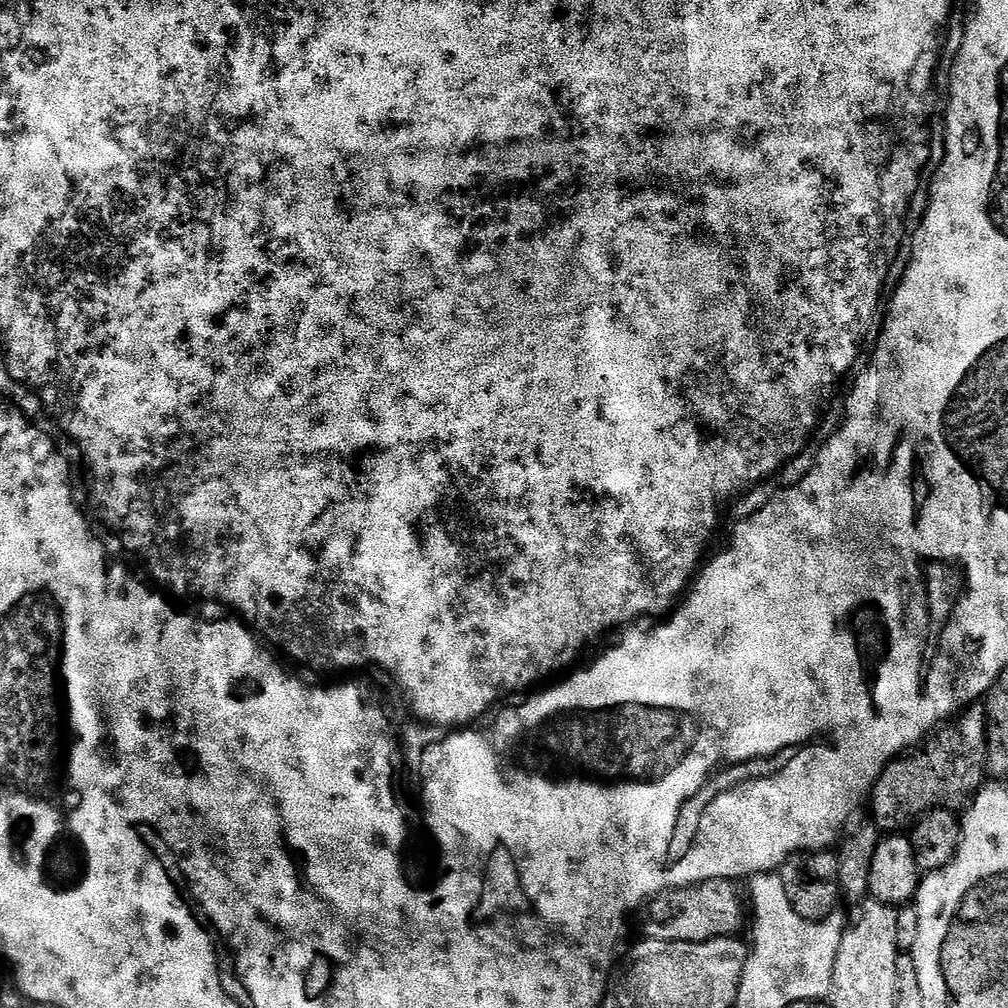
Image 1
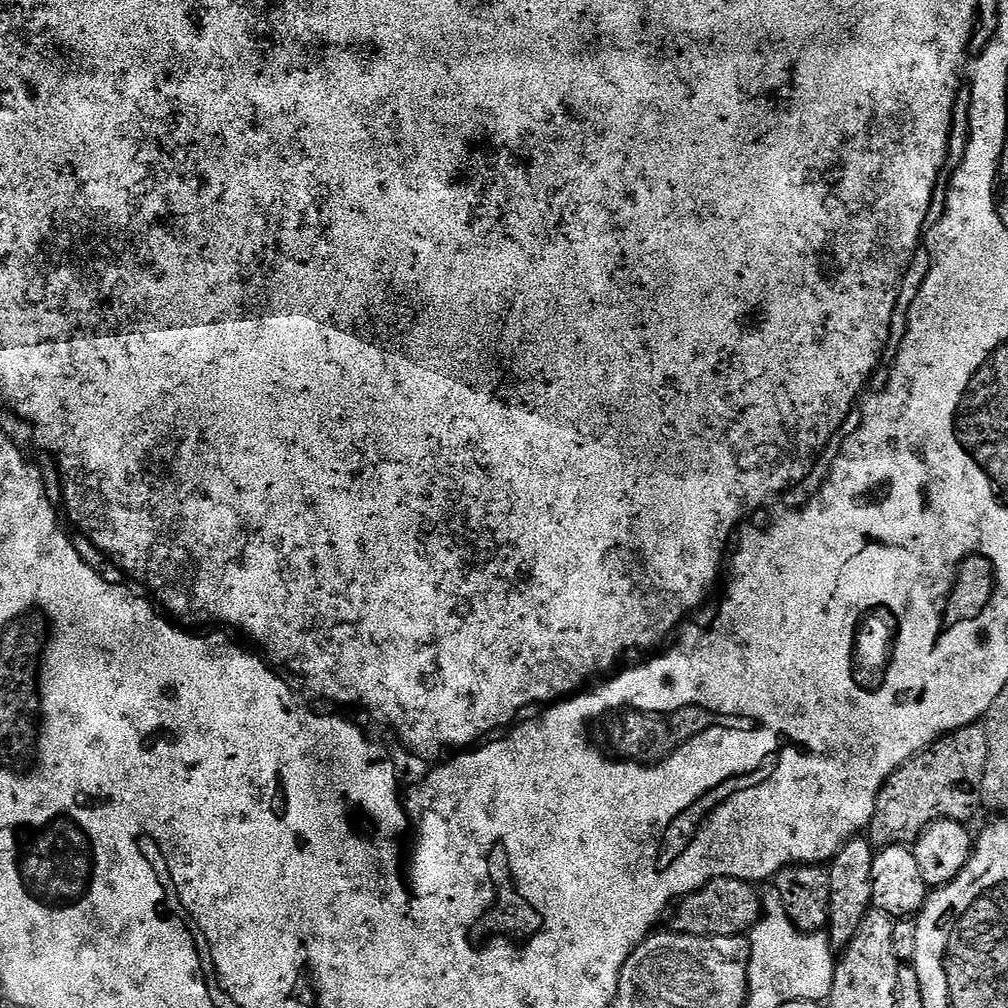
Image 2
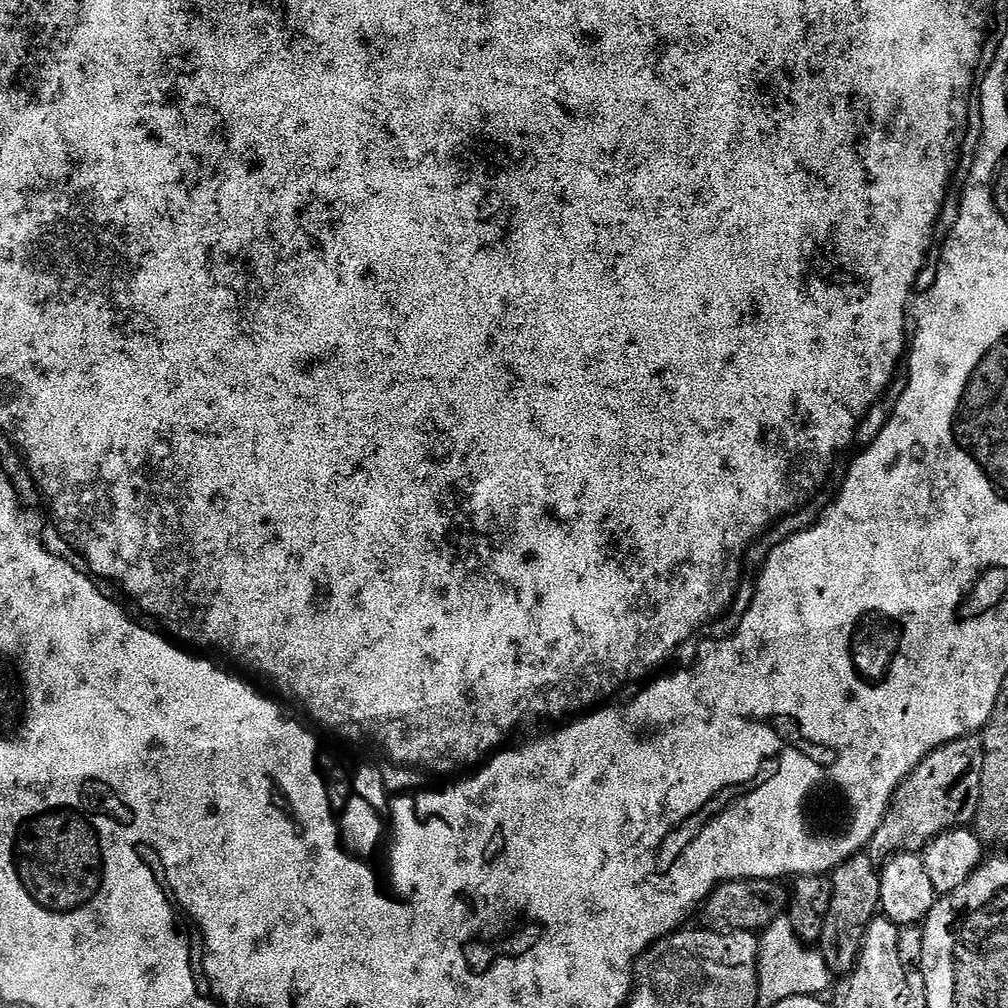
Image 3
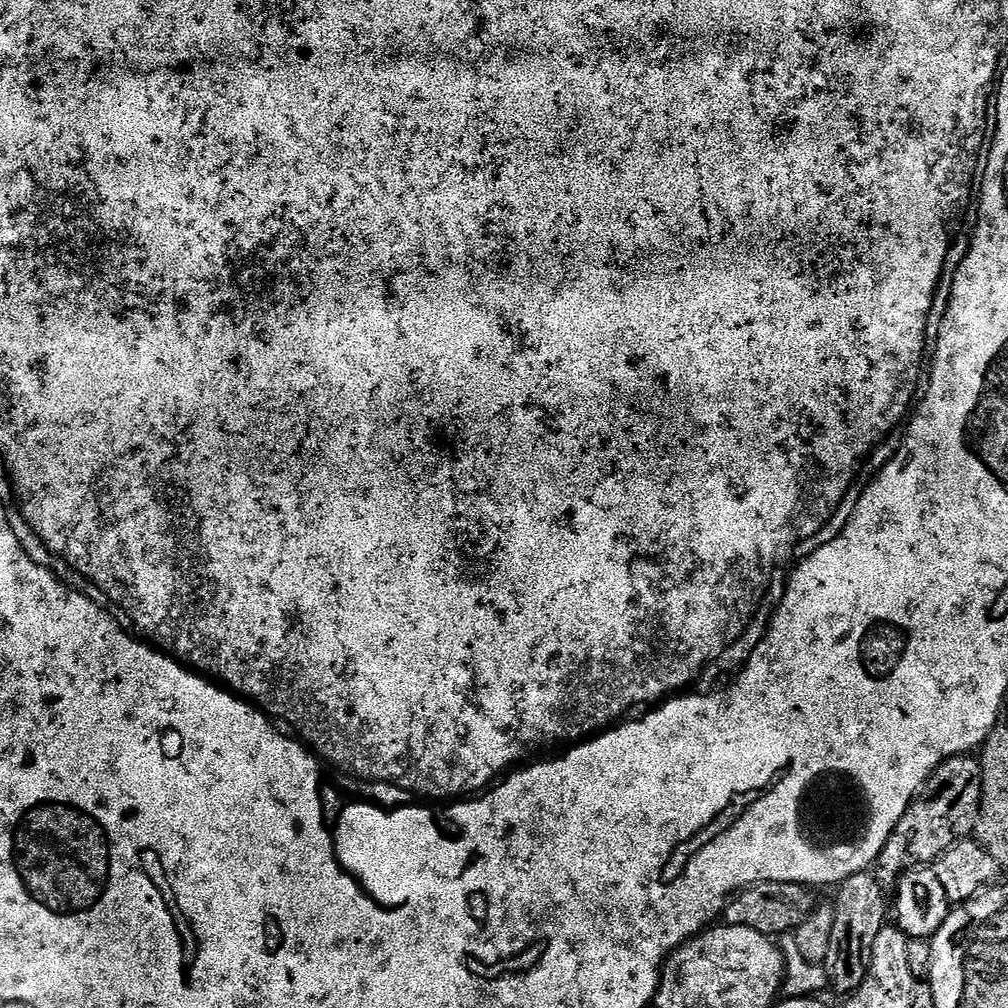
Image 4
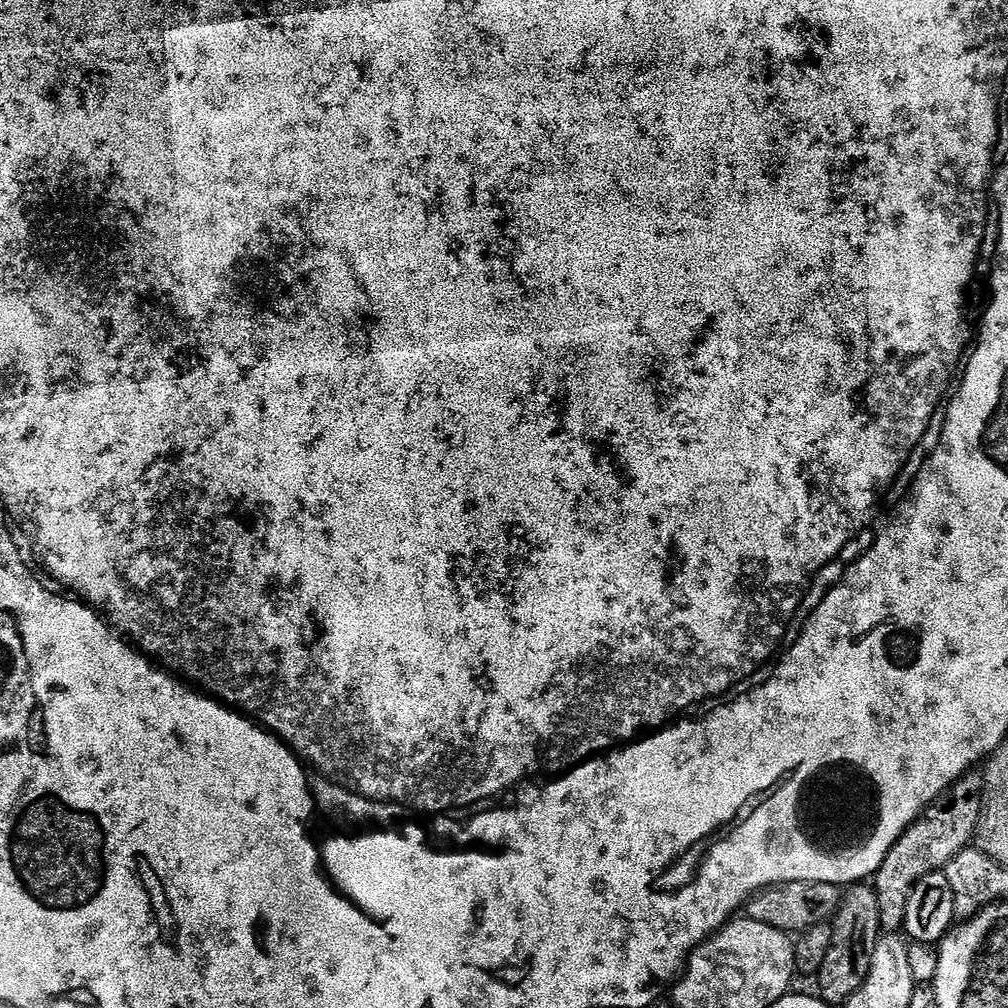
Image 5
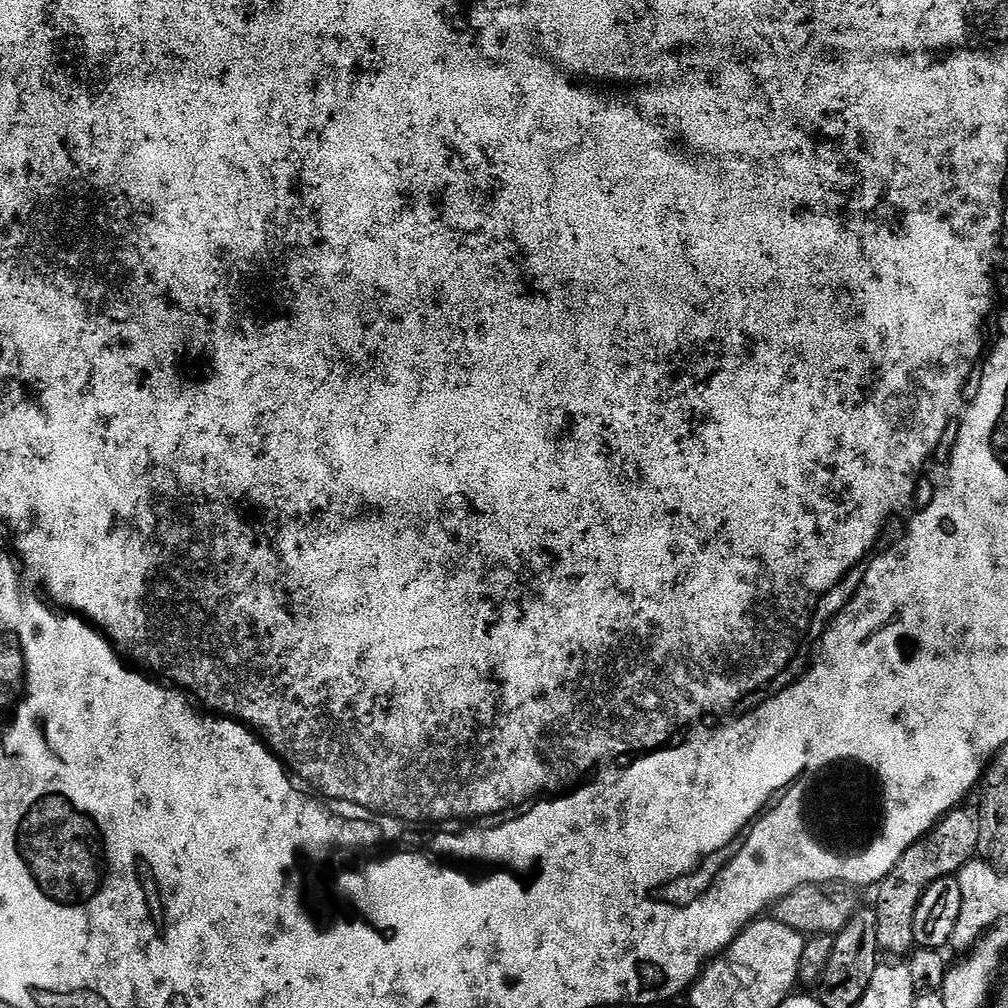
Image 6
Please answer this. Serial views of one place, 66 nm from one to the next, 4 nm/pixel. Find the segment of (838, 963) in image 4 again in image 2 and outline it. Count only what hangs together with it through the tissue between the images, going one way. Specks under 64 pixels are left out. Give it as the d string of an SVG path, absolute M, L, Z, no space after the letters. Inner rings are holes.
M857 838L847 840L844 843L844 849L832 857L830 861L828 873L830 874L832 897L830 898L830 918L828 919L826 935L836 950L843 950L850 946L850 942L858 934L862 922L868 917L868 913L873 911L872 875L874 874L876 854L877 849L871 839Z

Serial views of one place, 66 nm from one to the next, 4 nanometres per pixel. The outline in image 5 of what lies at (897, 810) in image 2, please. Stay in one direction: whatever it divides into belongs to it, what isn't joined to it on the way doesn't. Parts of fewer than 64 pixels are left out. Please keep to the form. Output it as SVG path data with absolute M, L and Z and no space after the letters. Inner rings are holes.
M965 774L919 816L894 842L890 854L876 871L874 887L880 907L880 927L885 933L896 934L904 927L905 908L912 888L923 876L941 871L958 853L973 843L980 817L982 780L979 775Z

